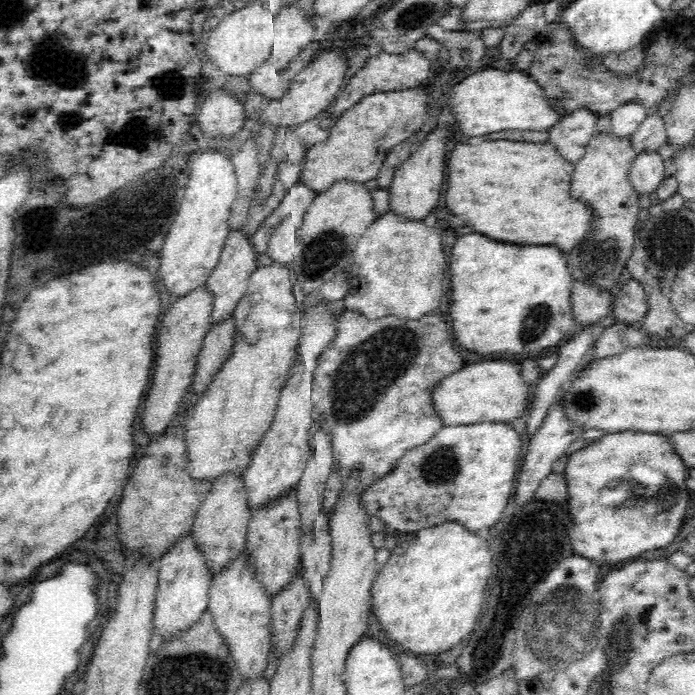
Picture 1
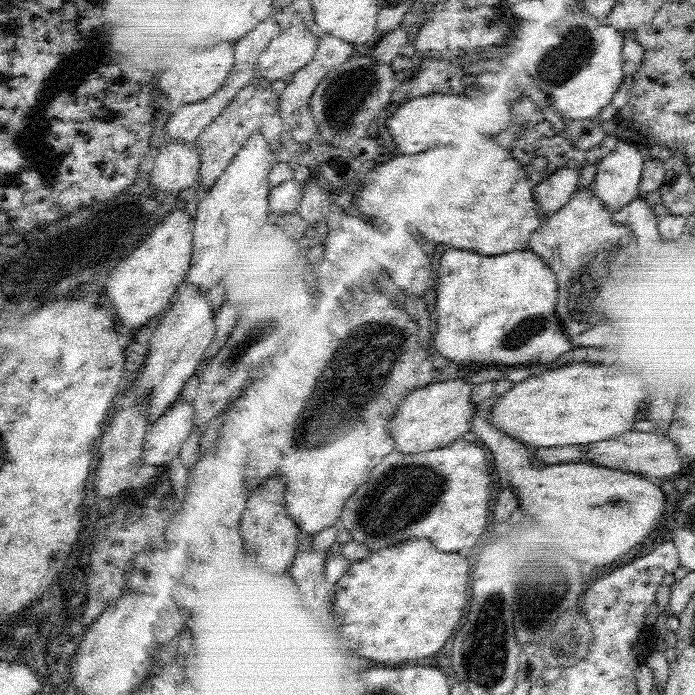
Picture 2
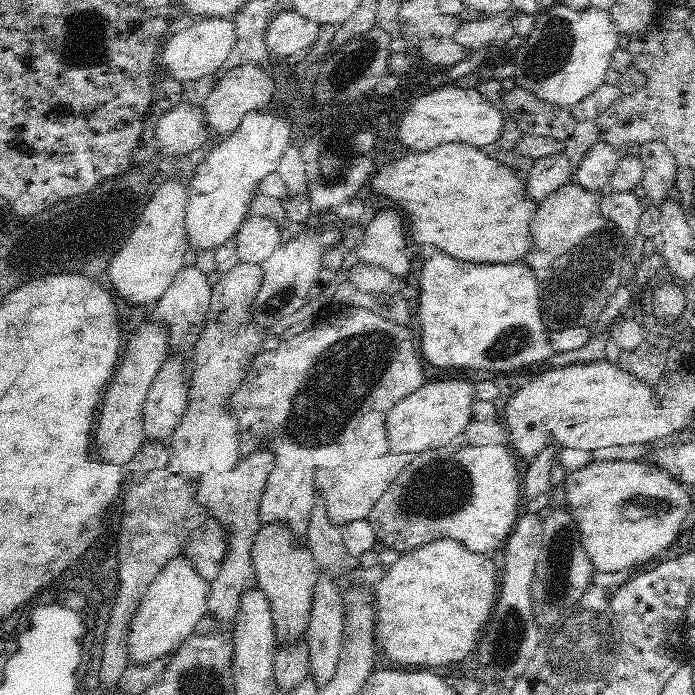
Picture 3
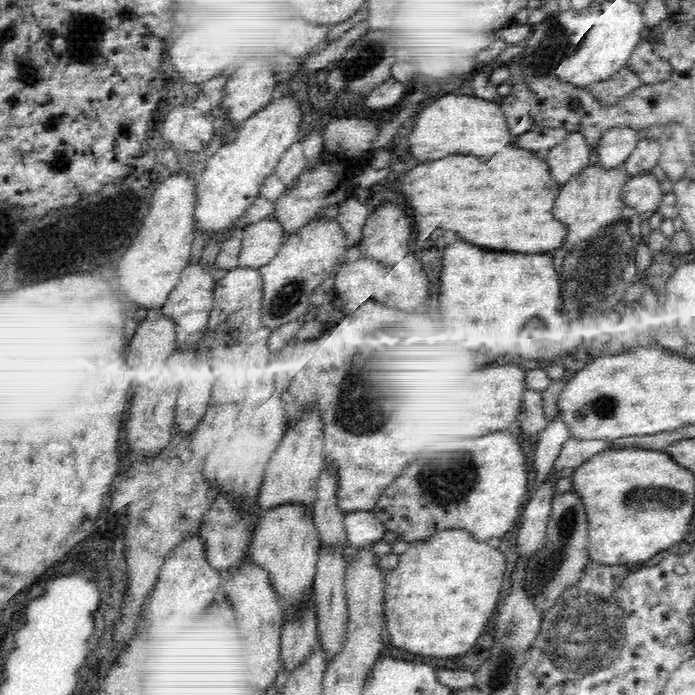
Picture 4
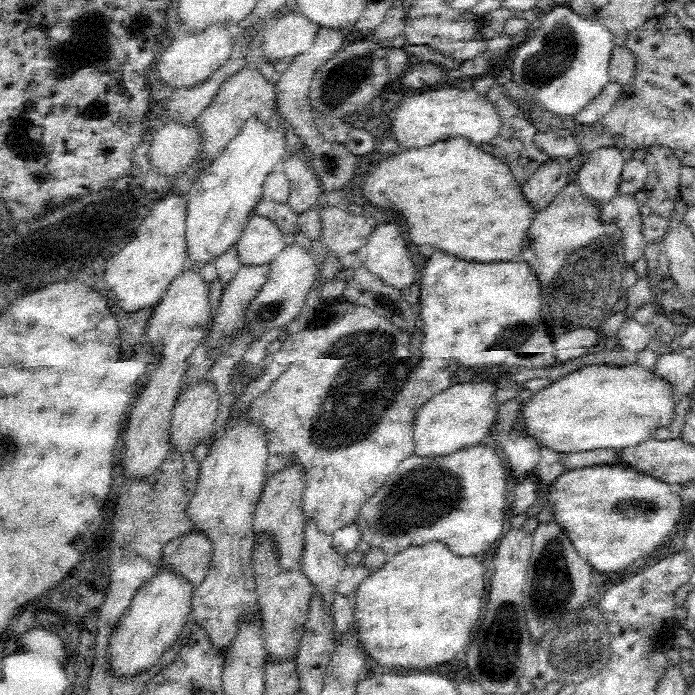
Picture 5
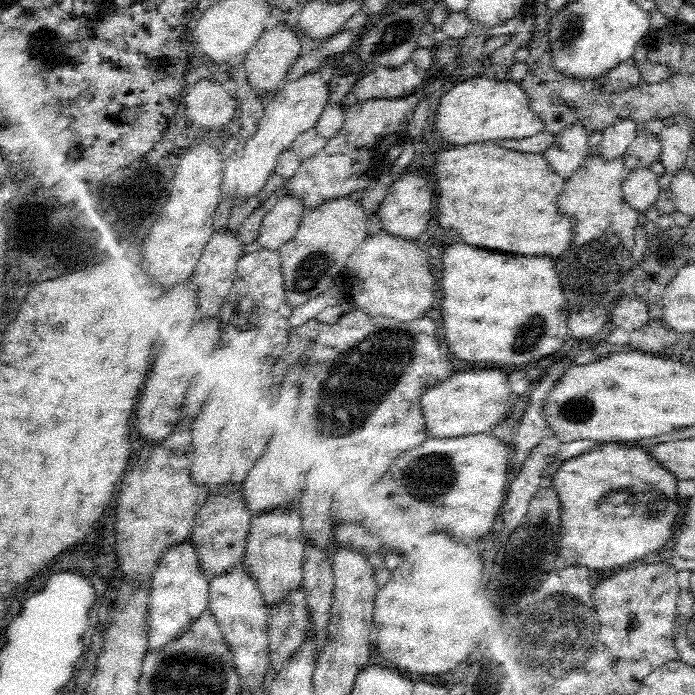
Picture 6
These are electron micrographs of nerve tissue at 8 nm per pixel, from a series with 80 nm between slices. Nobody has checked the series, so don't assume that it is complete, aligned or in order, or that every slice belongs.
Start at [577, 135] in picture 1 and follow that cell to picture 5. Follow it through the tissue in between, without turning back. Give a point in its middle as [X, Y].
[551, 177]

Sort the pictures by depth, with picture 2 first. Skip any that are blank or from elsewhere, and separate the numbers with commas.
2, 5, 3, 4, 6, 1

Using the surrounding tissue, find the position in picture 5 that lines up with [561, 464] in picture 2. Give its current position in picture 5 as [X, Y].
[572, 470]

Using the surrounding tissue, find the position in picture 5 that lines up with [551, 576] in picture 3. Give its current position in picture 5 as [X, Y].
[546, 577]

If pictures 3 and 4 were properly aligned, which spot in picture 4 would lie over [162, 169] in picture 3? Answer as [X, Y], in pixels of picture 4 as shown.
[160, 178]

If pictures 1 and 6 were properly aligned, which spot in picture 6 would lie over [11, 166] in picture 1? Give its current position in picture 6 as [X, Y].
[16, 157]

